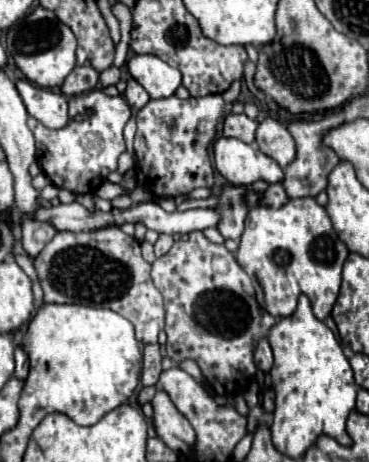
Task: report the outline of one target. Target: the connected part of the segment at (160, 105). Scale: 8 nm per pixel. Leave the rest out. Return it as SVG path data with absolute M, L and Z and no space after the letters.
M221 95L205 97L163 97L151 99L137 113L135 171L137 183L149 189L155 199L187 195L197 187L213 187L213 165L209 147L217 135L225 101Z

